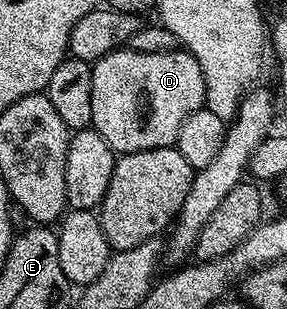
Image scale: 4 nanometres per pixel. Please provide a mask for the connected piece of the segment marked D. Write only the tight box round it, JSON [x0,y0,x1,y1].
[91,47,205,155]

